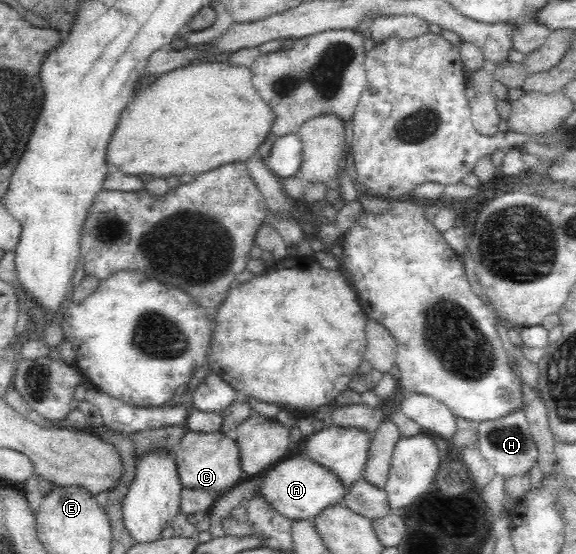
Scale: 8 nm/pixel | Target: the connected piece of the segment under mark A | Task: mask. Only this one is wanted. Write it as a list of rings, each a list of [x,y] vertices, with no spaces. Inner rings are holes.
[[[304,455],[283,458],[255,477],[260,483],[257,494],[274,510],[292,521],[313,520],[325,508],[342,505],[343,498],[348,492],[348,488],[329,468]]]

